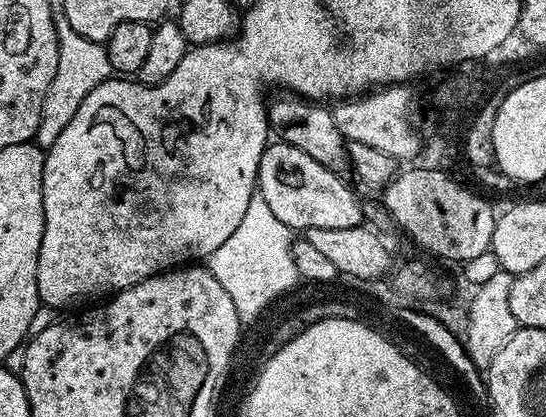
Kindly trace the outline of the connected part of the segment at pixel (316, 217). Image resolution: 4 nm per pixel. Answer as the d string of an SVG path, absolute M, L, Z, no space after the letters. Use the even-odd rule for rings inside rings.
M280 140L266 145L257 169L257 190L263 200L267 200L271 212L275 212L275 216L294 232L362 225L363 204L353 195L345 180L342 175L323 168L319 160L311 160L307 152L299 152L299 148Z

